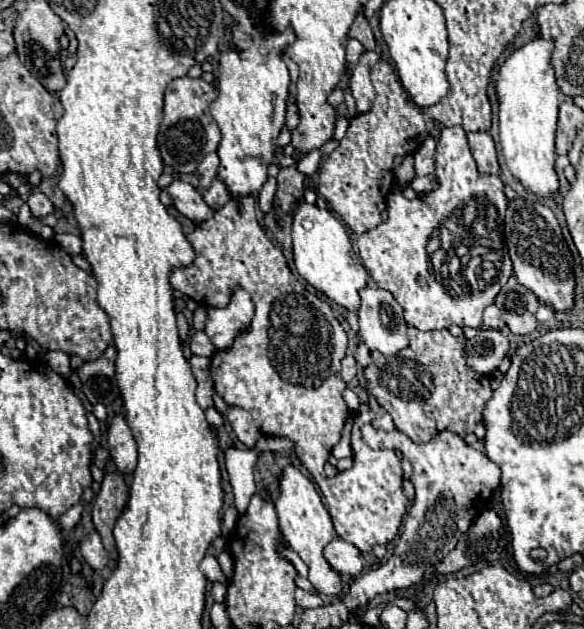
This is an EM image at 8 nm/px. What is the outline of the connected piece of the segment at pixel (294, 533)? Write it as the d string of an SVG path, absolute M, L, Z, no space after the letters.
M286 465L282 469L282 477L278 481L278 499L274 501L274 507L278 513L280 531L284 535L284 541L308 565L310 583L324 595L338 595L342 591L340 575L336 571L332 571L332 567L326 563L326 559L322 555L324 545L328 545L328 541L332 541L336 537L336 531L332 527L330 513L322 505L322 499L316 491L314 483L306 475L302 475L302 471L298 467Z

